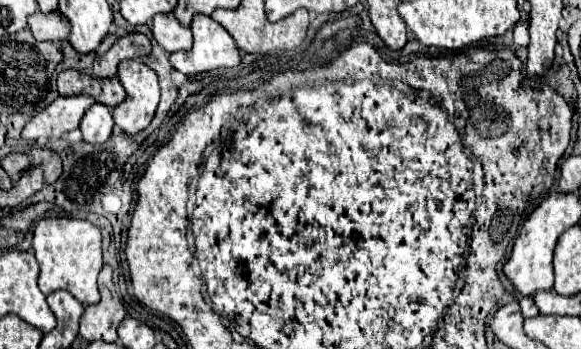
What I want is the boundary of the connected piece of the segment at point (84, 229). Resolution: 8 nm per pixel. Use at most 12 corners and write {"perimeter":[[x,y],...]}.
{"perimeter":[[39,219],[33,253],[43,295],[101,299],[101,231],[91,221]]}

